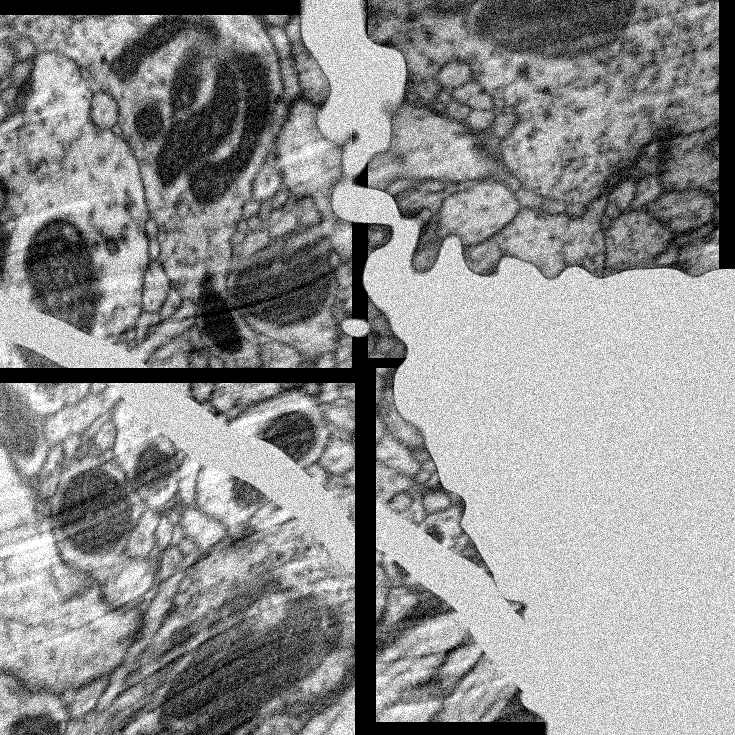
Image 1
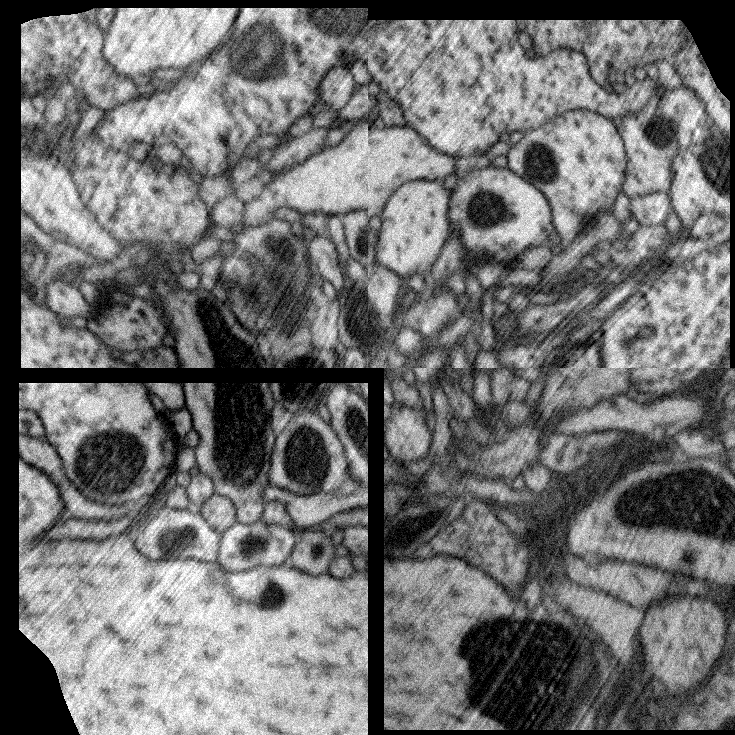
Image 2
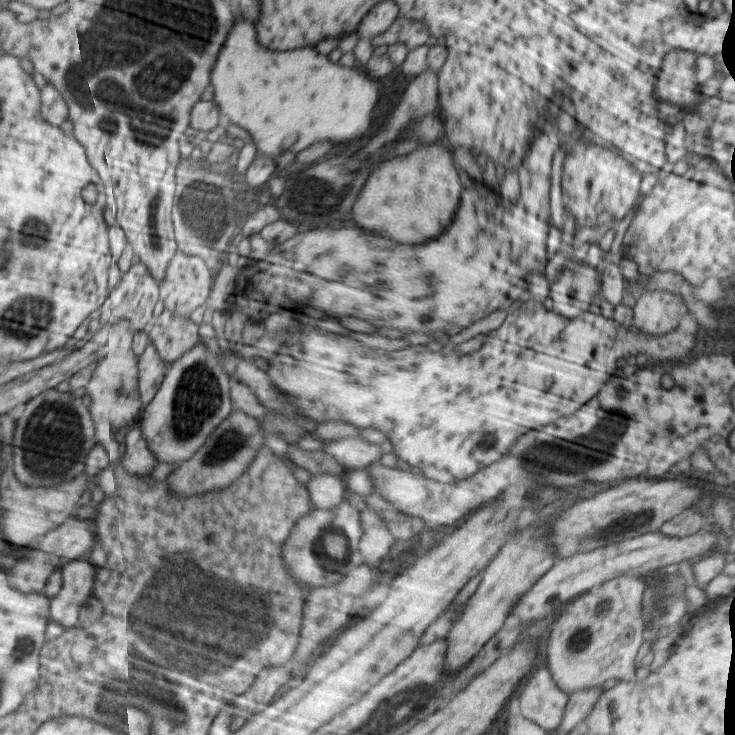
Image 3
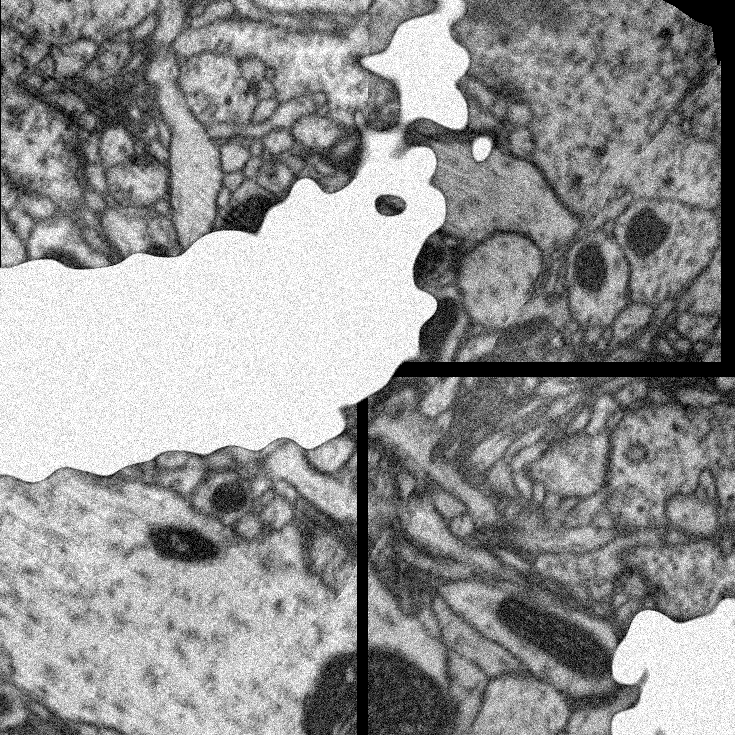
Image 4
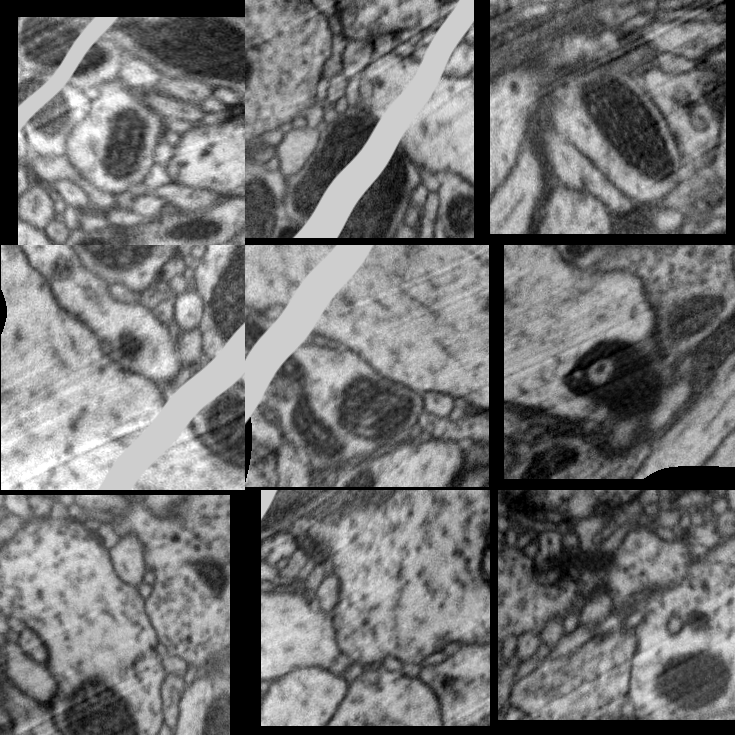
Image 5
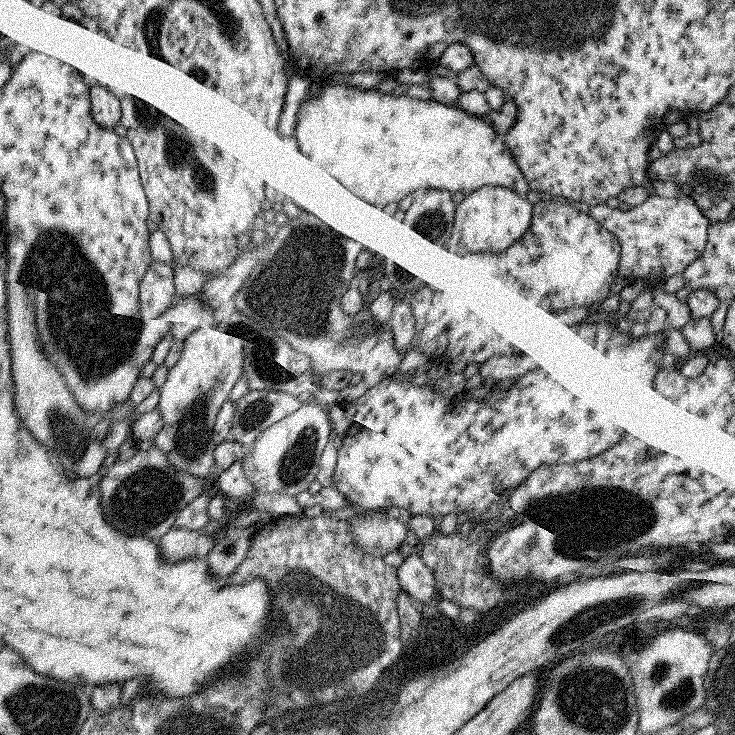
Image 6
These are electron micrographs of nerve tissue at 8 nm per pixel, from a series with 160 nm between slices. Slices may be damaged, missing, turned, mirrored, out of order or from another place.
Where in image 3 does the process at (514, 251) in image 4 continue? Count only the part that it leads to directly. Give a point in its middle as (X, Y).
(411, 196)

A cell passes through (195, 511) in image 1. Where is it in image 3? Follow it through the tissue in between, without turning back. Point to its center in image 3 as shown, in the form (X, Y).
(136, 457)

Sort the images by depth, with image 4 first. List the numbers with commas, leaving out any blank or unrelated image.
4, 2, 5, 6, 1, 3

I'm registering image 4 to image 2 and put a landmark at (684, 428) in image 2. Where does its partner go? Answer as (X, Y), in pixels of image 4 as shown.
(599, 588)

